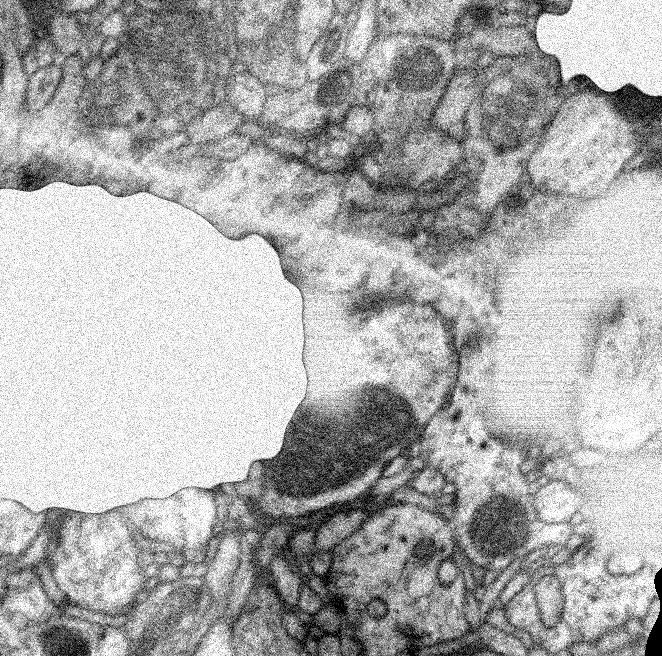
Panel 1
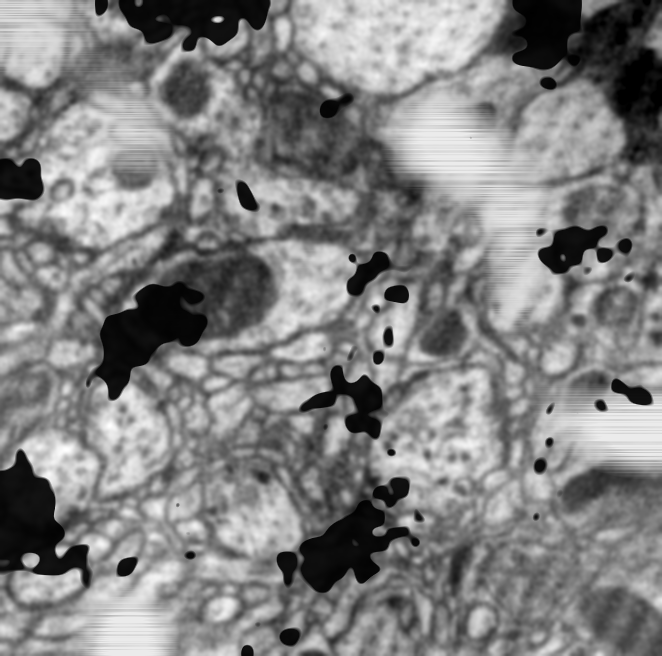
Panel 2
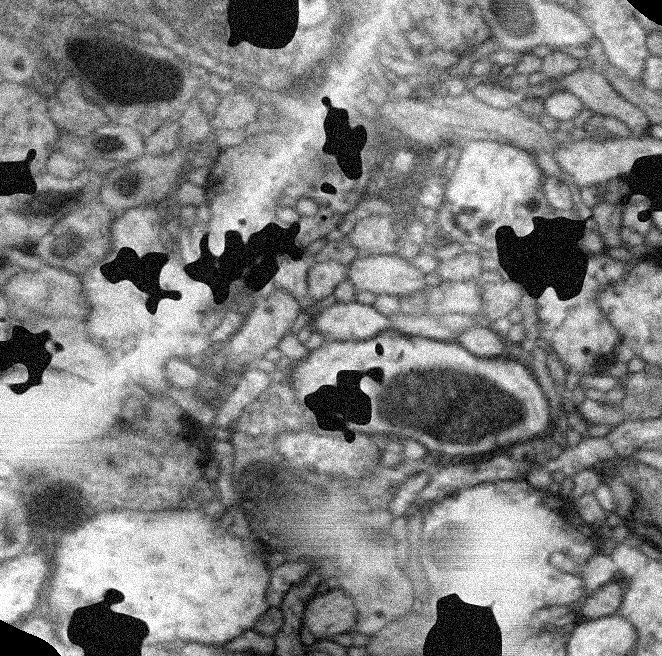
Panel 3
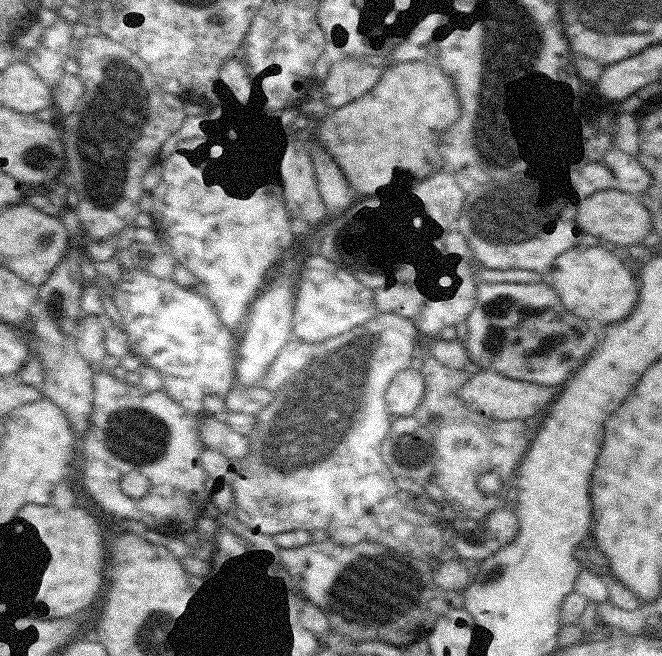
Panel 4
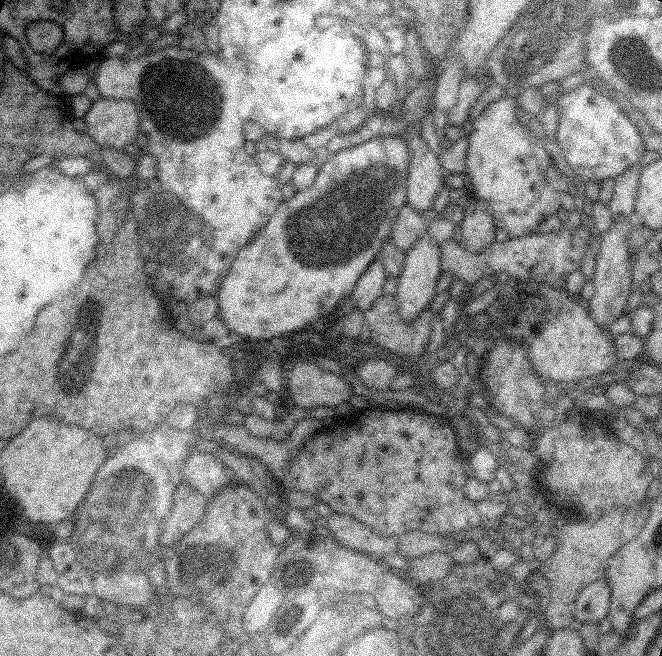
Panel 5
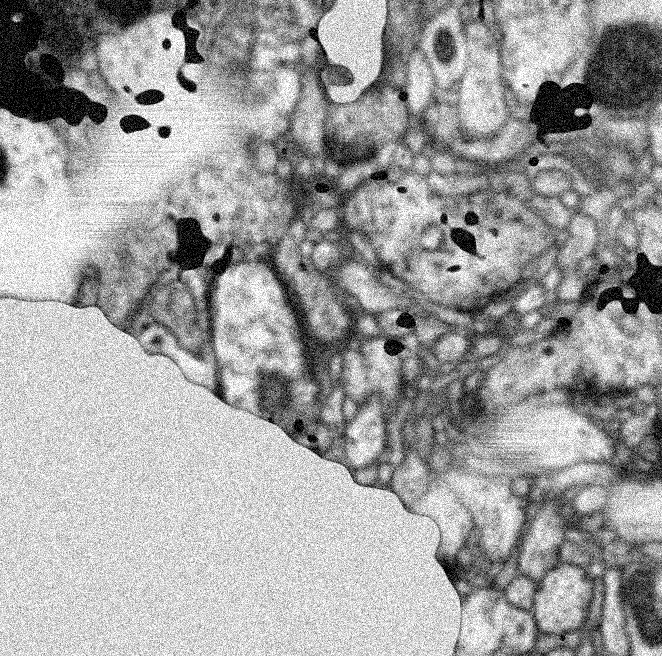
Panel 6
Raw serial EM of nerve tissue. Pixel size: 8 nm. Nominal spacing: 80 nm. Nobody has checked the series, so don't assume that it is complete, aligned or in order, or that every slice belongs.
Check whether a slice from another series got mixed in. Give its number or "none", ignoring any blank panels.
4

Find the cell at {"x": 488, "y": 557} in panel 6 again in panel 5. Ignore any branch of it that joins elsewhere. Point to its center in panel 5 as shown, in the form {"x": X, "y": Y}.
{"x": 548, "y": 257}

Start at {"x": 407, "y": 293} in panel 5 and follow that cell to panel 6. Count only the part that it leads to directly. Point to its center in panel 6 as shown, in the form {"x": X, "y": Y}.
{"x": 365, "y": 436}

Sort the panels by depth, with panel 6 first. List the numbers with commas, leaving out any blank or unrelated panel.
6, 5, 1, 2, 3

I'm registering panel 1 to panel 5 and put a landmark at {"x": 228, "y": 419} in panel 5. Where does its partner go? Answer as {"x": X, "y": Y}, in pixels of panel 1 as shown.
{"x": 422, "y": 220}

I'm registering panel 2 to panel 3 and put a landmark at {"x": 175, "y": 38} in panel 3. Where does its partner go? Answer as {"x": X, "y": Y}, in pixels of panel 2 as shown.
{"x": 568, "y": 543}

